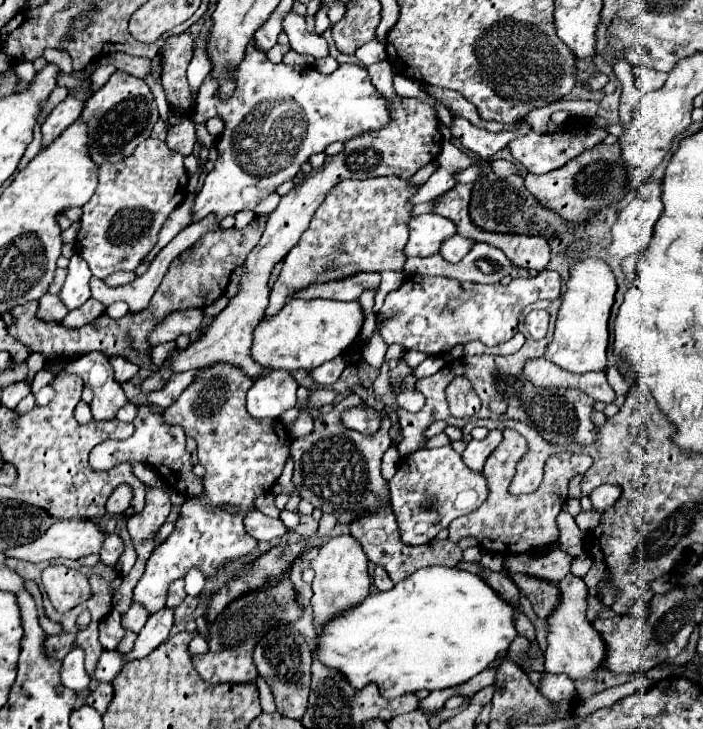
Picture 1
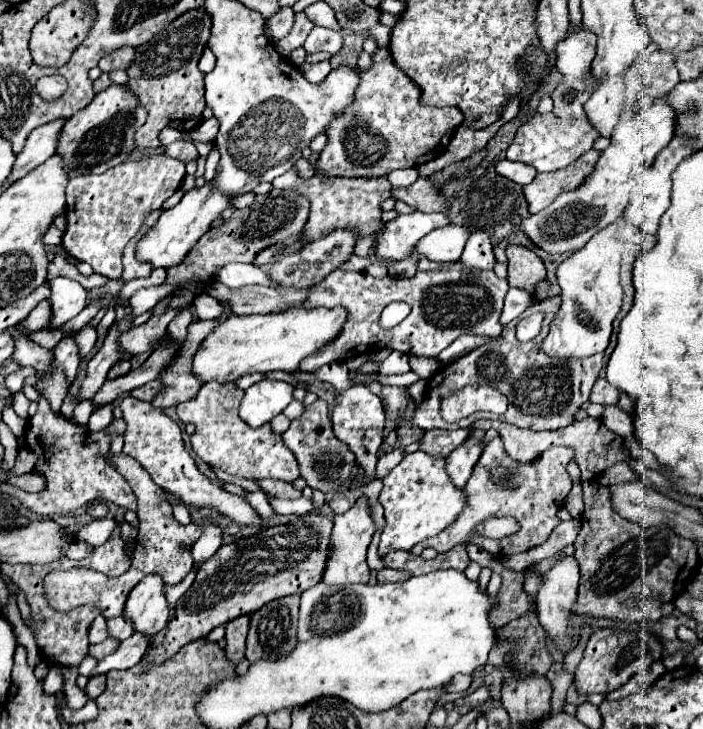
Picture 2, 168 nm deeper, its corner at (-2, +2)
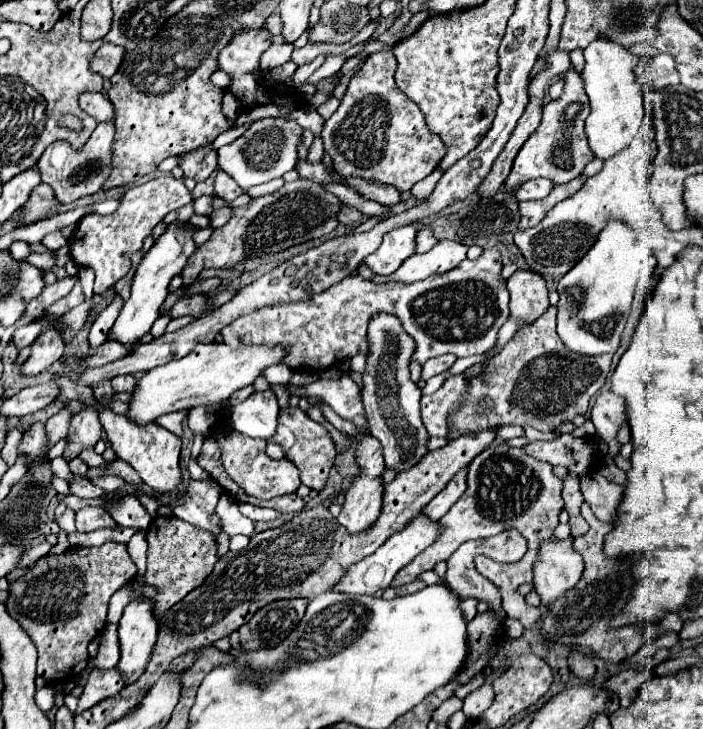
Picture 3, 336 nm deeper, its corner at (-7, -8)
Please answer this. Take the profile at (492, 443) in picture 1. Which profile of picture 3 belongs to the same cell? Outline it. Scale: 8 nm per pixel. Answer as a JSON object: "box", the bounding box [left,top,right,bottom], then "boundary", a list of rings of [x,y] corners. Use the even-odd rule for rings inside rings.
{"box":[425,467,467,519],"boundary":[[[463,467],[463,469],[451,479],[451,483],[449,483],[439,495],[435,495],[435,499],[431,499],[431,503],[427,503],[425,513],[427,513],[431,519],[441,519],[441,517],[453,507],[453,503],[463,495],[465,489],[467,489],[467,467]]]}

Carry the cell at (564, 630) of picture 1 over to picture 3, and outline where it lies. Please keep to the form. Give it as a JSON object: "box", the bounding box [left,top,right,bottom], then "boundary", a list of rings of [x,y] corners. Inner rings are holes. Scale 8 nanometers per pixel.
{"box":[535,539,583,607],"boundary":[[[573,539],[545,541],[541,545],[539,559],[535,563],[535,591],[541,597],[541,605],[549,607],[579,583],[583,575],[583,559],[571,547]]]}

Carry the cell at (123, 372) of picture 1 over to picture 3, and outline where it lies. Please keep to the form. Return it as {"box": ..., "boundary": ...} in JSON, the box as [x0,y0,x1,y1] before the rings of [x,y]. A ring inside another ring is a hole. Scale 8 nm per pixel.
{"box":[111,375,137,393],"boundary":[[[119,375],[119,377],[111,379],[111,385],[113,385],[115,393],[125,393],[125,391],[133,391],[135,389],[137,379],[133,375]]]}

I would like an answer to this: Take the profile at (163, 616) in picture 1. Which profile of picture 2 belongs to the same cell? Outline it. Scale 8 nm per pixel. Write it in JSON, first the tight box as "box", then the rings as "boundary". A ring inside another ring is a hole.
{"box":[90,635,148,677],"boundary":[[[132,635],[132,637],[128,637],[126,641],[122,641],[112,655],[100,659],[90,677],[106,675],[108,671],[114,671],[114,669],[116,669],[116,671],[132,669],[134,665],[140,663],[140,659],[142,659],[142,655],[146,653],[146,649],[148,649],[146,641],[142,641],[142,637],[138,637],[138,635]]]}

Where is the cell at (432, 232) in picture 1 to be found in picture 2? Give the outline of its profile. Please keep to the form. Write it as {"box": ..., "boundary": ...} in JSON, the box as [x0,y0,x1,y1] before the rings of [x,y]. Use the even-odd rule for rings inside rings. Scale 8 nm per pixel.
{"box":[374,213,448,259],"boundary":[[[410,213],[398,215],[388,221],[382,231],[382,237],[374,245],[374,255],[382,259],[398,259],[406,257],[410,249],[414,249],[414,241],[420,241],[430,229],[438,229],[440,225],[448,225],[448,217],[444,213]]]}

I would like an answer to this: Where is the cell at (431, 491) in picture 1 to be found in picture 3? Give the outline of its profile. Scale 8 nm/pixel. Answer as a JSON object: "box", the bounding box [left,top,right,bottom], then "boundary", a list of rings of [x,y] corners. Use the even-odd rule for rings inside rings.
{"box":[335,511,441,595],"boundary":[[[419,511],[419,515],[415,515],[401,531],[391,535],[373,555],[349,567],[349,571],[335,585],[335,589],[345,591],[345,593],[361,593],[361,595],[373,595],[377,589],[387,589],[393,577],[397,575],[397,571],[405,567],[407,563],[411,563],[411,559],[417,557],[421,551],[425,551],[435,539],[439,539],[439,535],[441,535],[441,523],[431,521],[423,511]]]}

